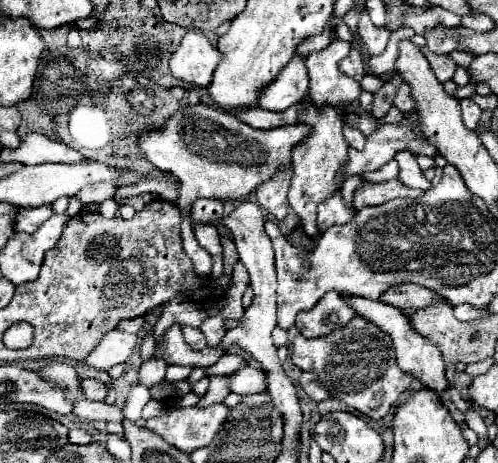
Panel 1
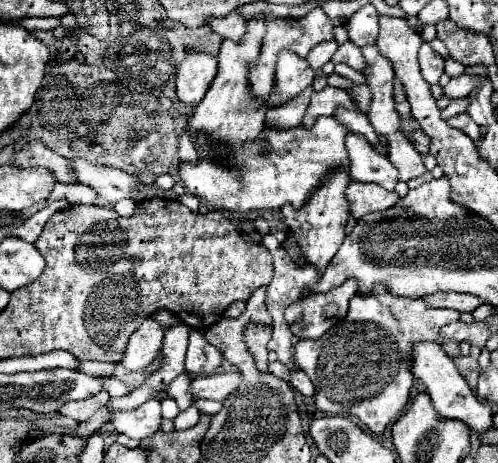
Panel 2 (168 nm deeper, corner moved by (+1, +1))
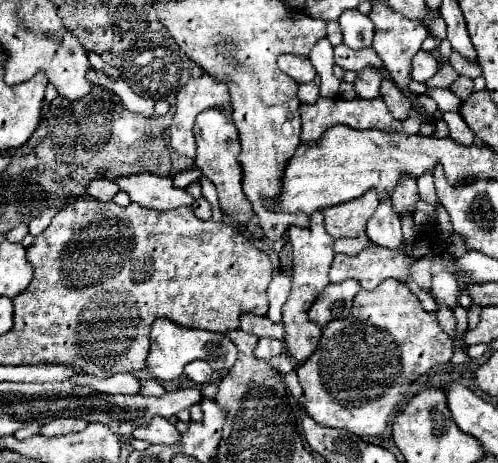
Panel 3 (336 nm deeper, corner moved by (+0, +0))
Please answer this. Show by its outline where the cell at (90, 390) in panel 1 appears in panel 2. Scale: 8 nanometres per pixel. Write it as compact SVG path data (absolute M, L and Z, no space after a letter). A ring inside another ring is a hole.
M100 391L100 395L92 395L92 399L84 399L84 401L76 401L76 403L66 403L66 407L60 407L60 413L66 417L80 421L88 421L96 409L104 407L108 403L108 393Z

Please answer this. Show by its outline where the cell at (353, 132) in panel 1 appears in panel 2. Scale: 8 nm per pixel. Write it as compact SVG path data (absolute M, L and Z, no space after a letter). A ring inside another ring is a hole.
M348 133L346 149L348 149L348 165L352 181L376 183L388 191L394 191L398 175L388 155L380 155L378 151L374 151L368 139L360 133Z

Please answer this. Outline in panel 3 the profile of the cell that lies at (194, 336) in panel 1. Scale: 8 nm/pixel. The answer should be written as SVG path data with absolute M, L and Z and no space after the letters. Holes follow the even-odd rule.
M191 362L191 364L185 366L185 374L197 384L205 384L205 382L211 380L213 370L211 370L211 366L207 362Z

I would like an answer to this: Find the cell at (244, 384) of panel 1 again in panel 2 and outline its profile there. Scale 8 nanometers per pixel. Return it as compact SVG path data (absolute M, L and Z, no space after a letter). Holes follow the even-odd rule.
M214 373L196 377L192 383L192 395L196 399L218 399L224 401L240 383L240 373Z

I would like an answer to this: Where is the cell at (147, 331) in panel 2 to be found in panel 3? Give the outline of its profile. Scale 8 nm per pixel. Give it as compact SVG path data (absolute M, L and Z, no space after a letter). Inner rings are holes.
M157 320L151 328L151 352L147 358L147 370L159 380L175 380L183 374L185 364L193 360L205 360L213 370L231 370L237 360L237 346L217 332L197 332L181 328L169 320Z

